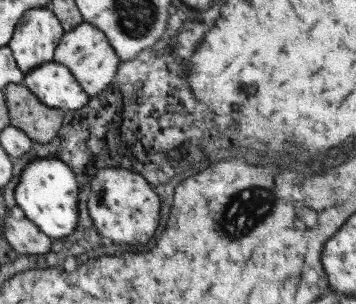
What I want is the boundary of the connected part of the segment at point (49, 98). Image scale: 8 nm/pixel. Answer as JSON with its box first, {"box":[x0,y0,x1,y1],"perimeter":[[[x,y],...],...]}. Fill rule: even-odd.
{"box":[22,61,93,113],"perimeter":[[[55,61],[43,63],[27,71],[22,83],[41,103],[53,109],[72,113],[93,101],[86,91],[83,91],[69,68]]]}

